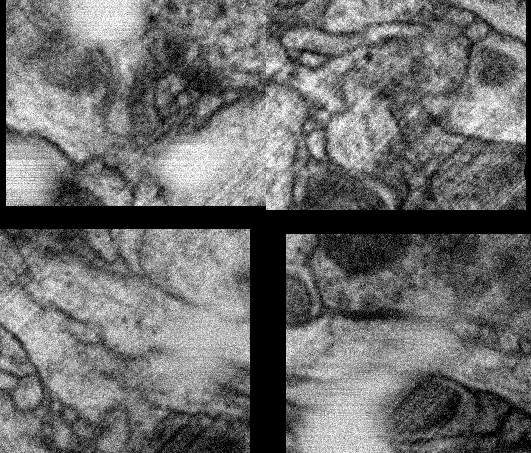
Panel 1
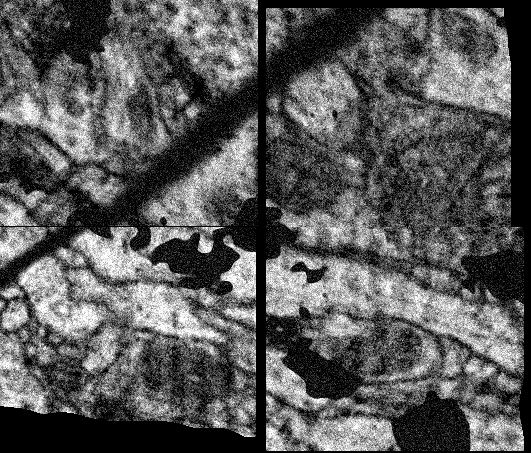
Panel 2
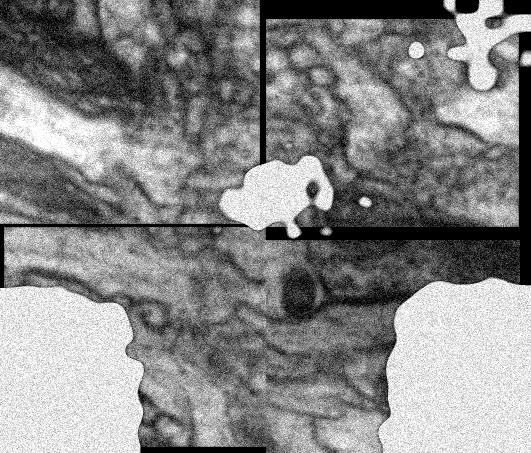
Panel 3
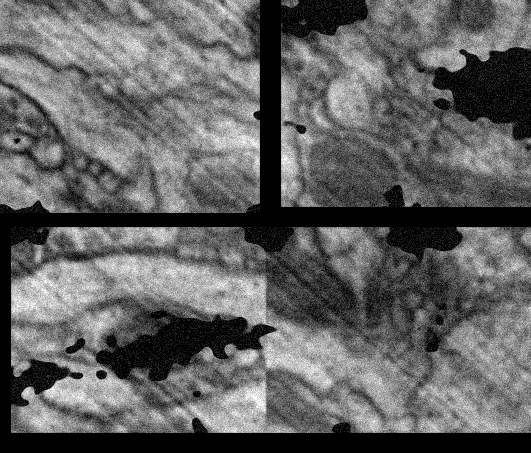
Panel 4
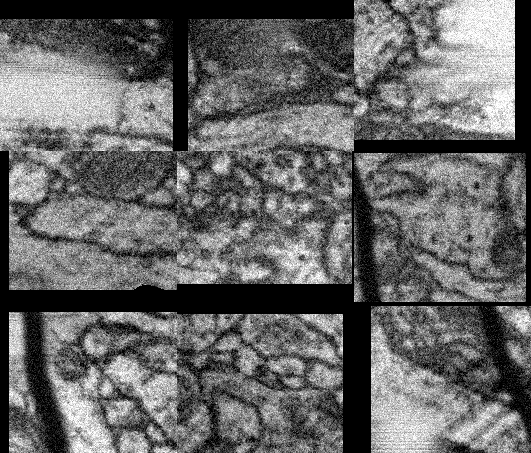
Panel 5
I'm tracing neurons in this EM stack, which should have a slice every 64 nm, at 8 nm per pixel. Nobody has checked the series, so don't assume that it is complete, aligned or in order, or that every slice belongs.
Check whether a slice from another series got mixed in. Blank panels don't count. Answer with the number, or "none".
none

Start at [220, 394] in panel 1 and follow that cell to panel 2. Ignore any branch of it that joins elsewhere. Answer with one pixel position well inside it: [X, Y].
[160, 308]

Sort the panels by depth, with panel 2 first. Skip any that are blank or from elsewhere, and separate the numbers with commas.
2, 1, 4, 3, 5

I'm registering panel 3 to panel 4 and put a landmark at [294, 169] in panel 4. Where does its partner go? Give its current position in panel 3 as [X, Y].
[309, 215]

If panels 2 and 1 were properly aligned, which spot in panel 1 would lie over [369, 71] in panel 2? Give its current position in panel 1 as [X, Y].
[413, 115]

